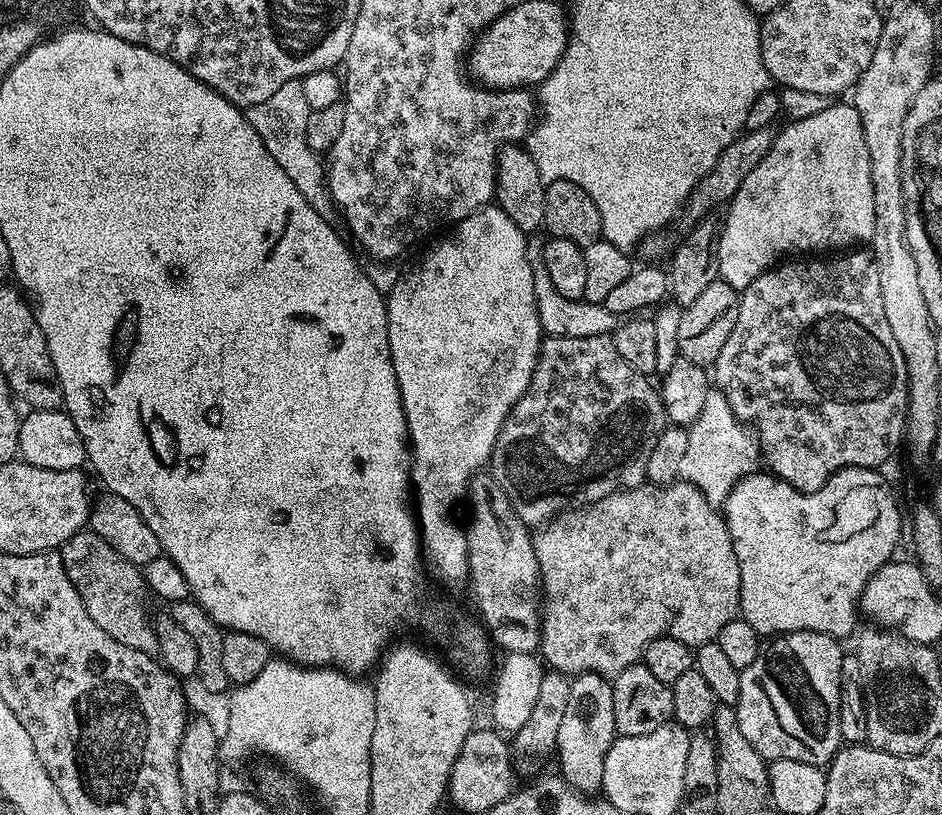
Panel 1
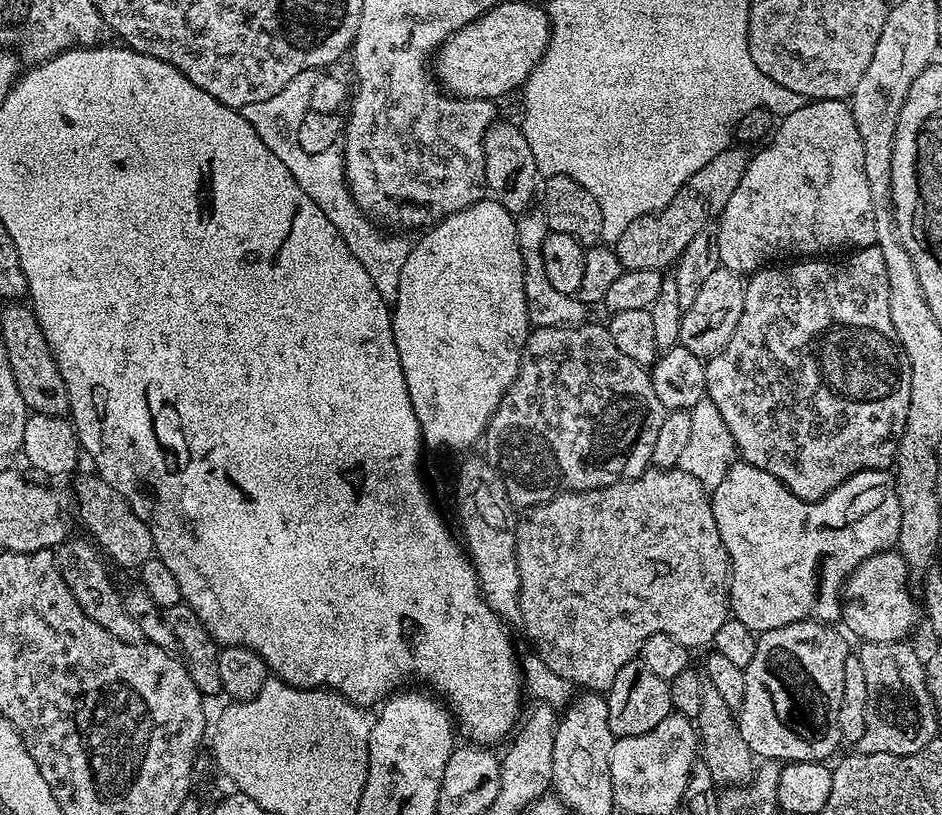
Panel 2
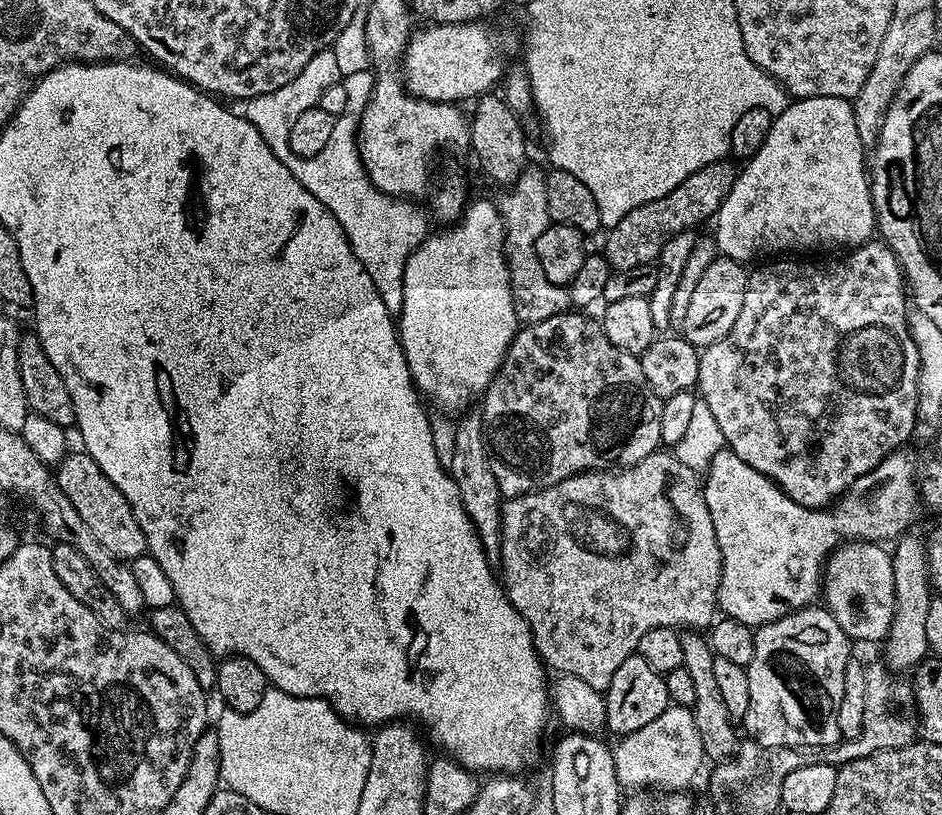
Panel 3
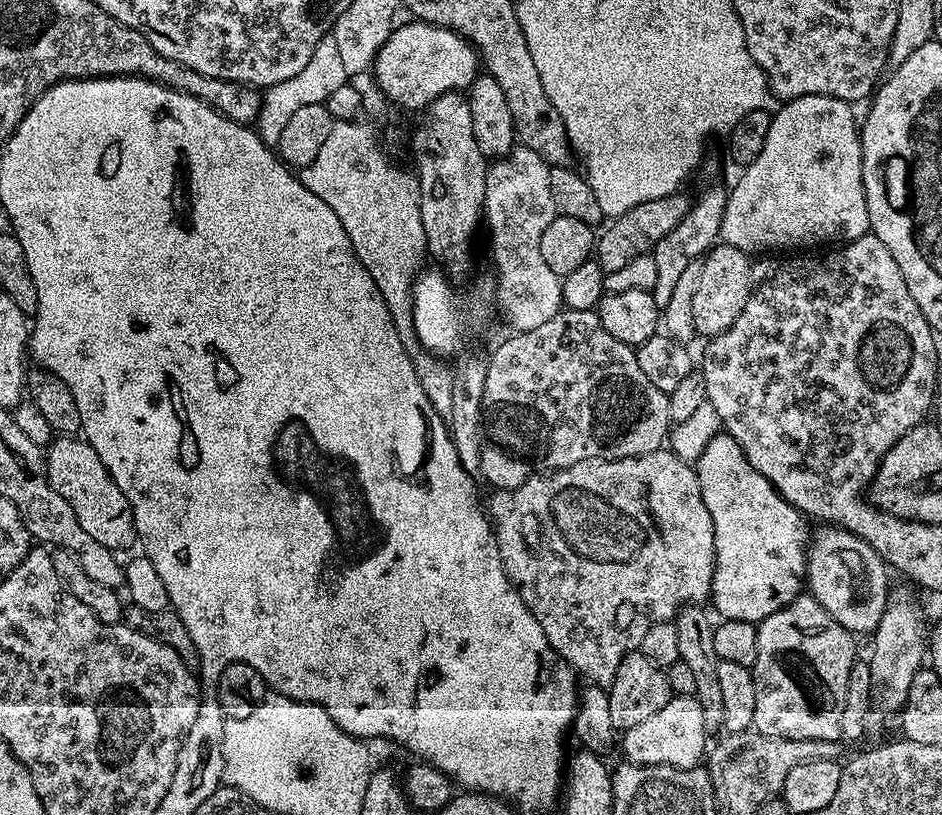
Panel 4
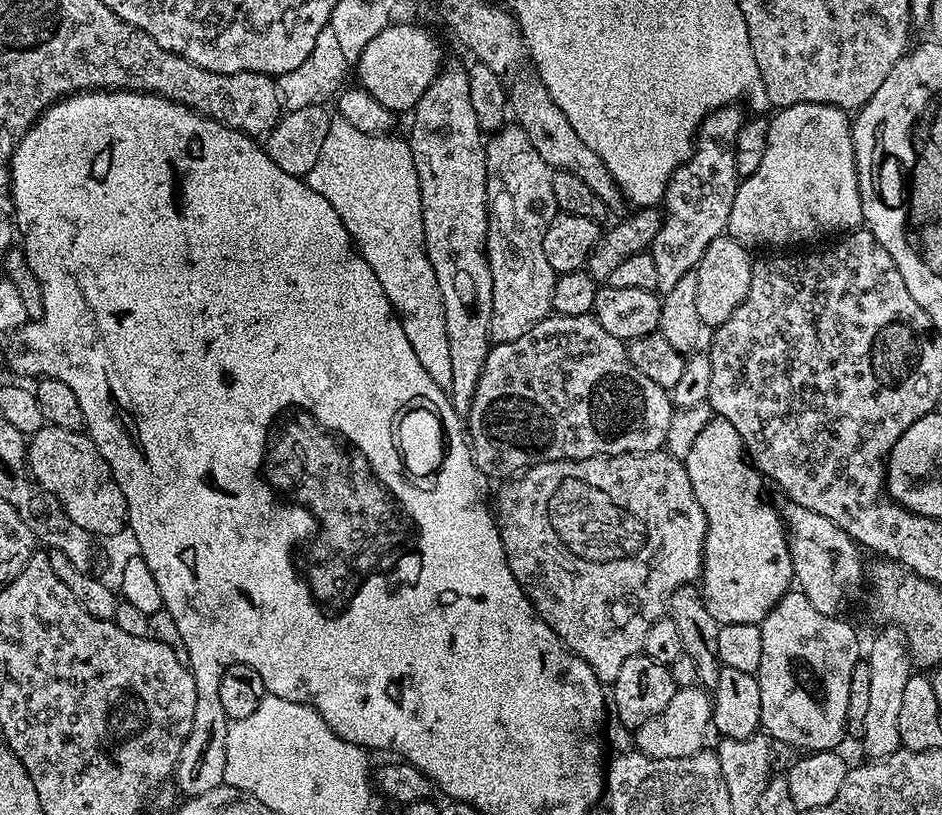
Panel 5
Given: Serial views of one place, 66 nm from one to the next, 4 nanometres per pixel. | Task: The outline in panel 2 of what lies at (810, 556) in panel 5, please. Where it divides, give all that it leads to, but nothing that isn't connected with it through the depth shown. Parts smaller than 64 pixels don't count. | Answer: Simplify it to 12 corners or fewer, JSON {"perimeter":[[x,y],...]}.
{"perimeter":[[899,551],[866,558],[842,589],[857,641],[895,644],[916,624]]}

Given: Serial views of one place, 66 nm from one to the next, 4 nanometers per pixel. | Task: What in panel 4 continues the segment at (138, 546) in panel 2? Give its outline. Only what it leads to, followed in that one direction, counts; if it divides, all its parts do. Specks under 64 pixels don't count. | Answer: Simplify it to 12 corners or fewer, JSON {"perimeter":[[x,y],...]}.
{"perimeter":[[87,440],[46,448],[48,481],[82,530],[121,550],[130,502]]}

